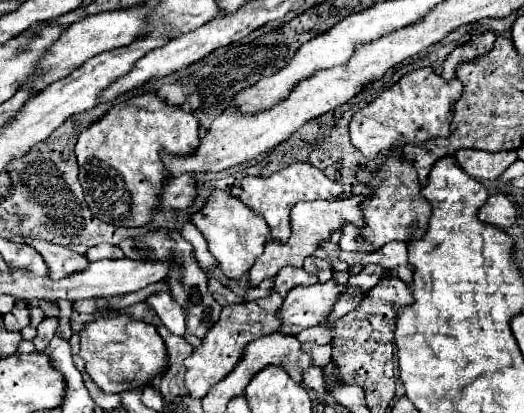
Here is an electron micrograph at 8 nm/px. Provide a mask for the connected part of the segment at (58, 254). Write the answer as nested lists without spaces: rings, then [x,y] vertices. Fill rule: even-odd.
[[[24,238],[24,242],[34,246],[42,254],[44,262],[48,264],[48,276],[54,280],[60,280],[60,278],[64,278],[72,272],[84,270],[88,266],[88,260],[84,258],[84,254],[78,254],[70,248],[56,246],[50,242],[42,242],[38,238]]]

